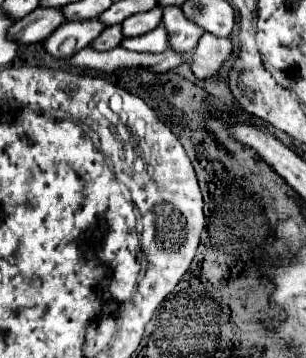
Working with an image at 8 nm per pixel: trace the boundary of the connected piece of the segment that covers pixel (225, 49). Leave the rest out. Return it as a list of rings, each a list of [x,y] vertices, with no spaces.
[[[205,33],[193,51],[191,71],[199,79],[209,79],[219,73],[225,61],[229,61],[231,53],[233,53],[233,45],[229,39],[221,39],[211,33]]]

